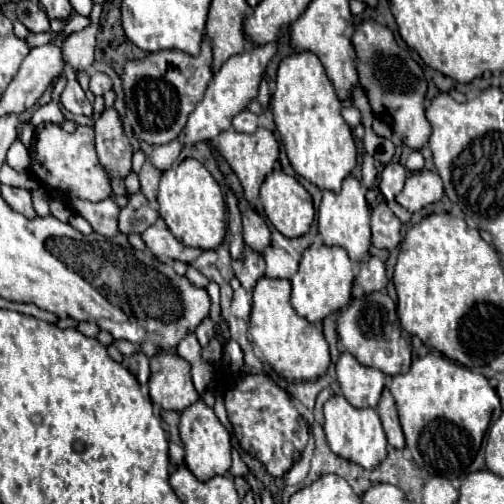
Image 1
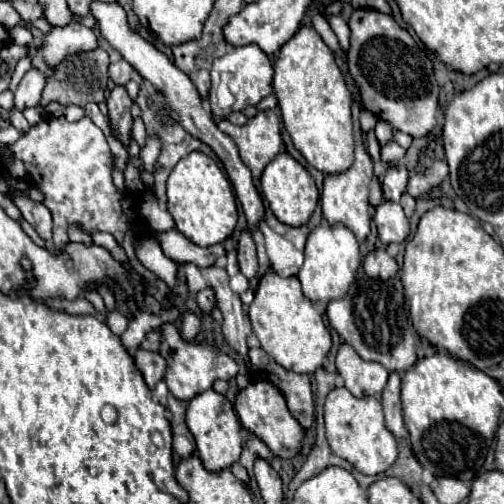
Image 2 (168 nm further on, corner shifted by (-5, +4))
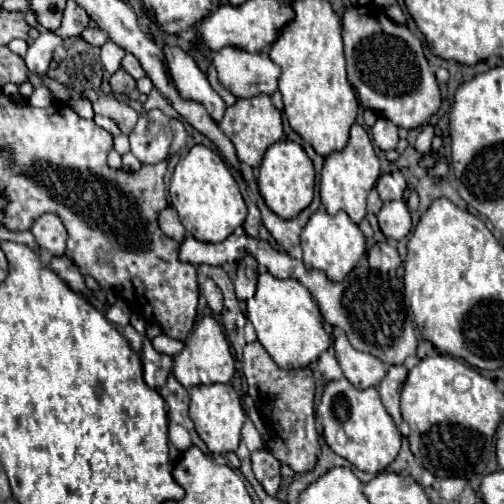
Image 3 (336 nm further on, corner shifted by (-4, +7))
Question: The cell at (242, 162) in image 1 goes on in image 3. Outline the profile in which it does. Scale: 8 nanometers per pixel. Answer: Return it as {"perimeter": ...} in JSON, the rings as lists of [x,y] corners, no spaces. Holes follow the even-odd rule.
{"perimeter":[[[260,94],[256,98],[240,98],[234,106],[230,106],[226,110],[226,114],[218,126],[236,146],[236,154],[238,154],[240,162],[244,162],[252,168],[258,168],[266,150],[284,138],[282,114],[274,108],[274,104],[270,102],[270,96],[266,96],[266,94]]]}

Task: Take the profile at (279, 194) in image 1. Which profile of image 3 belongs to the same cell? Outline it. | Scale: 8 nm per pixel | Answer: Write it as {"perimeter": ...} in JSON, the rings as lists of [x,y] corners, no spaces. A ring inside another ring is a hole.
{"perimeter":[[[280,140],[272,144],[260,164],[260,176],[258,176],[258,188],[266,202],[266,206],[272,212],[278,212],[278,216],[298,216],[302,208],[310,206],[314,196],[314,166],[308,154],[302,150],[300,144],[292,140]]]}

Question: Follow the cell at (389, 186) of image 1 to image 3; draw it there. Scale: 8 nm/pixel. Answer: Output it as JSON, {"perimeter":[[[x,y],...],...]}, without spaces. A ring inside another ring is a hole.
{"perimeter":[[[392,170],[388,174],[382,174],[376,182],[376,190],[384,202],[402,200],[404,188],[406,188],[406,178],[402,176],[400,170]]]}

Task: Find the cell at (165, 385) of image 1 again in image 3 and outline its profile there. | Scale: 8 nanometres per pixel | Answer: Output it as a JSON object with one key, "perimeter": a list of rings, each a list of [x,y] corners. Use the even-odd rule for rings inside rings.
{"perimeter":[[[202,318],[196,324],[194,334],[186,340],[182,352],[174,356],[174,378],[184,386],[202,386],[202,384],[216,384],[216,382],[230,382],[234,376],[234,358],[230,354],[228,340],[222,332],[222,326],[214,318]]]}

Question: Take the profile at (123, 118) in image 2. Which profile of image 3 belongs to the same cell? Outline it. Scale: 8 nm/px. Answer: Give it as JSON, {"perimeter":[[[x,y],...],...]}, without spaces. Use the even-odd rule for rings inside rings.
{"perimeter":[[[122,68],[110,78],[110,88],[112,88],[112,96],[116,98],[116,100],[128,100],[128,94],[130,94],[130,90],[134,90],[136,88],[136,80],[128,74],[128,72],[124,72]]]}

